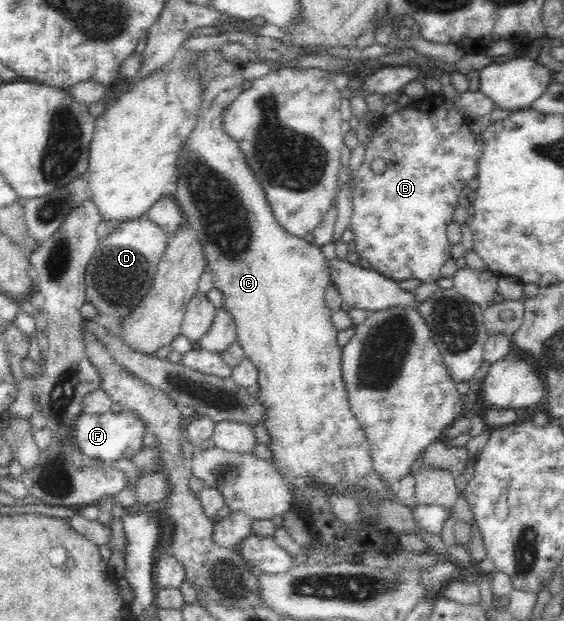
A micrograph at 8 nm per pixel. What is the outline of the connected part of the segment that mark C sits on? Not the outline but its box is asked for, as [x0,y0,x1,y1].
[174,50,399,565]

